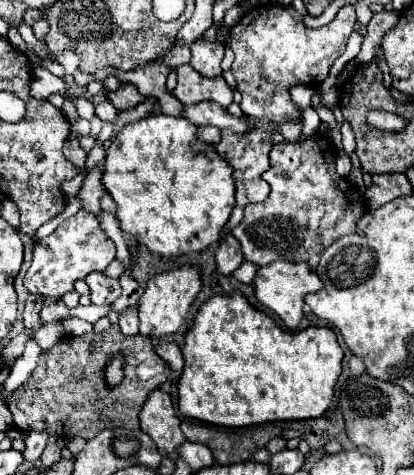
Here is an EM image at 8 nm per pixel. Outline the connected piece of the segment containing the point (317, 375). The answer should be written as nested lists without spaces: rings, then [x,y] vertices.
[[[238,291],[230,293],[230,295],[214,295],[210,297],[198,311],[192,329],[186,333],[184,339],[184,347],[182,347],[182,355],[184,355],[184,373],[178,381],[178,409],[182,415],[210,423],[210,425],[220,425],[220,427],[248,427],[248,425],[260,425],[260,423],[274,423],[274,421],[302,421],[302,419],[316,419],[322,417],[326,413],[326,409],[332,405],[334,399],[334,387],[336,381],[342,373],[342,359],[344,359],[344,351],[338,345],[336,333],[328,327],[306,327],[302,331],[290,333],[290,331],[282,331],[266,313],[254,309],[246,297]]]

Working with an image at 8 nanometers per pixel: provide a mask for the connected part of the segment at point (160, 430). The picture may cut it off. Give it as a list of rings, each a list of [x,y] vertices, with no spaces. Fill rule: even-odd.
[[[154,389],[140,413],[140,427],[156,443],[162,457],[178,459],[178,447],[186,441],[180,431],[180,419],[174,413],[168,393]]]

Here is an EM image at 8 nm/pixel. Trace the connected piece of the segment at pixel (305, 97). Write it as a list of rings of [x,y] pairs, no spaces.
[[[300,85],[300,87],[294,87],[294,89],[290,89],[292,101],[294,101],[294,103],[296,103],[300,109],[306,109],[306,107],[310,107],[312,93],[314,93],[314,89],[312,89],[312,87],[306,87],[306,85]]]

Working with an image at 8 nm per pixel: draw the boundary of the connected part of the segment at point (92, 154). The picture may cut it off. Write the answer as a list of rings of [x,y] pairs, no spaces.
[[[94,145],[94,147],[88,151],[88,155],[86,155],[86,159],[88,159],[86,169],[88,169],[88,171],[90,171],[90,169],[92,169],[96,163],[100,163],[100,161],[104,159],[104,155],[106,155],[104,151],[106,151],[106,149],[104,149],[102,145]]]

